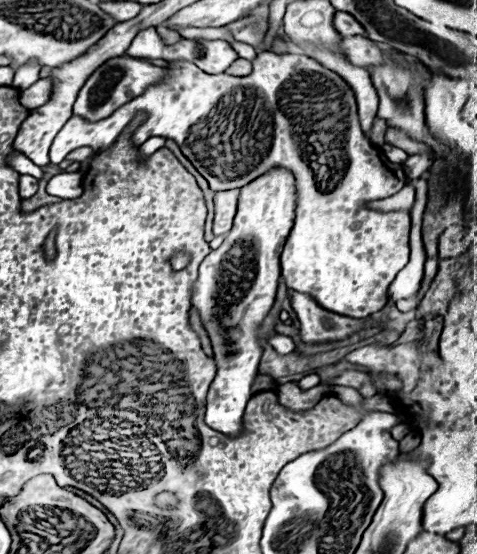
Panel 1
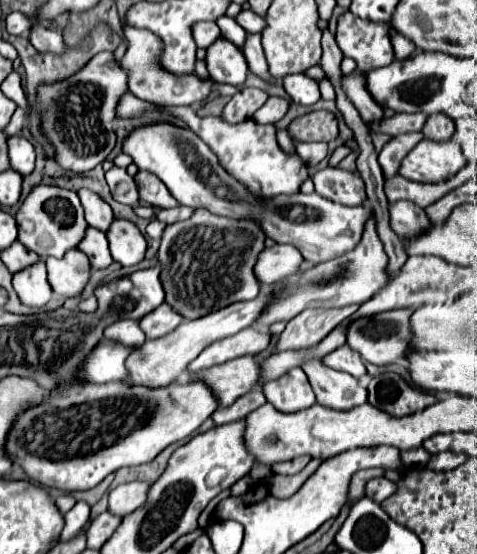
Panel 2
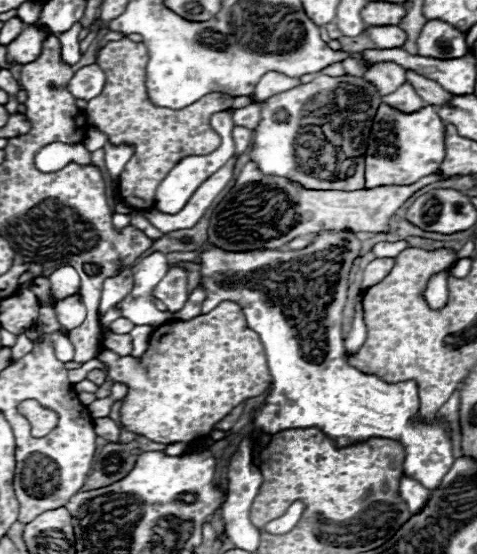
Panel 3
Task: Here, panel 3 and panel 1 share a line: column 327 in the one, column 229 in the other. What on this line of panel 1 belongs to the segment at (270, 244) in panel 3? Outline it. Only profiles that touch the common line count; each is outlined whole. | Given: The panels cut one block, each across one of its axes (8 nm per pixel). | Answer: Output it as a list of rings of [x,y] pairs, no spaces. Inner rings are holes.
[[[224,190],[214,194],[214,222],[212,222],[214,236],[226,234],[232,228],[238,196],[240,190]]]

